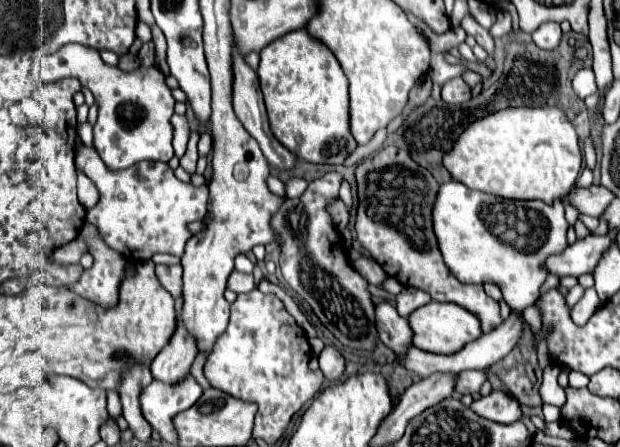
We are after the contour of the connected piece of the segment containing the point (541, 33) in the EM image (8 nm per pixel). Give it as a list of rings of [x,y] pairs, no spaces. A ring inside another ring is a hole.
[[[545,23],[531,35],[533,43],[543,51],[545,49],[555,51],[559,47],[559,43],[561,43],[561,37],[563,37],[563,33],[561,33],[561,27],[557,23]]]

